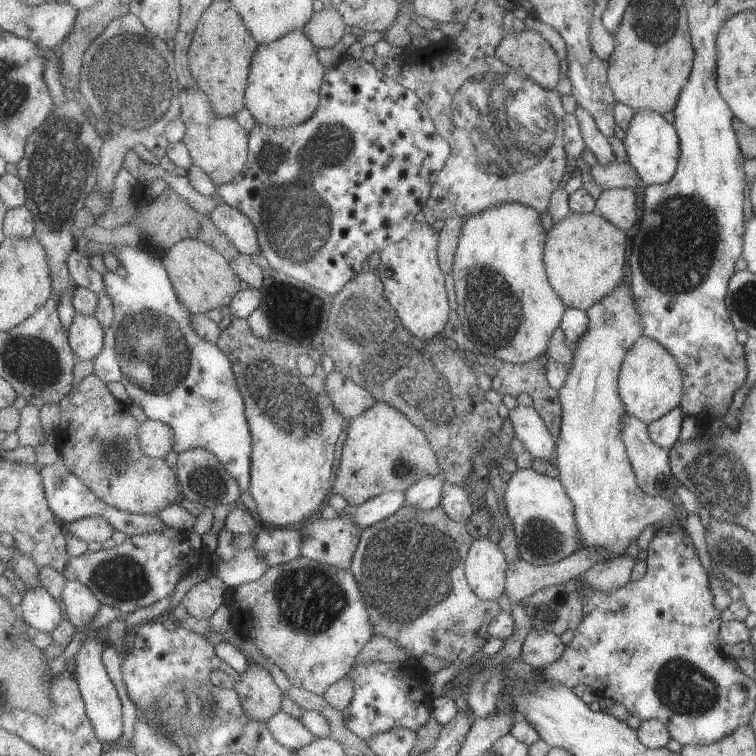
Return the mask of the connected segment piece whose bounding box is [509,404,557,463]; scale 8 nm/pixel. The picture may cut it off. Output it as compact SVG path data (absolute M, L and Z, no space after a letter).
M519 404L509 414L516 430L516 436L525 446L525 450L534 454L537 459L544 459L550 463L556 458L557 443L549 432L544 417L535 407Z

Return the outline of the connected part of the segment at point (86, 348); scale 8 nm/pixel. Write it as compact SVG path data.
M77 313L68 337L81 361L95 360L103 351L106 328L97 315Z

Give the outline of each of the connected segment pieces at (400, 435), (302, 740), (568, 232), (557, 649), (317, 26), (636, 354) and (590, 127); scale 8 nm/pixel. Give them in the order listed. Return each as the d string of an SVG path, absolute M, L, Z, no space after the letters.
M377 401L375 406L369 408L368 411L349 421L349 430L343 446L338 472L332 488L333 492L346 498L349 505L362 505L383 493L391 491L405 493L425 477L443 476L444 470L425 431L392 404Z
M283 710L274 714L267 723L276 739L294 752L311 744L318 737L301 719Z
M570 211L570 213L553 225L548 231L548 242L544 250L544 263L548 277L557 291L557 296L564 300L565 308L586 311L592 304L598 303L605 295L621 284L623 262L625 262L625 246L627 236L617 225L605 220L604 217L592 213Z
M532 628L524 642L521 658L537 671L552 665L565 651L557 633Z
M327 8L315 12L303 29L309 40L312 40L318 48L331 48L339 44L349 30L343 15L338 10Z
M643 335L637 338L620 368L619 393L626 412L647 424L679 405L682 391L681 369L673 355L653 339Z
M577 106L573 112L579 121L581 132L584 135L585 146L593 153L596 162L602 165L613 164L615 154L604 133L595 128L593 117L584 109Z

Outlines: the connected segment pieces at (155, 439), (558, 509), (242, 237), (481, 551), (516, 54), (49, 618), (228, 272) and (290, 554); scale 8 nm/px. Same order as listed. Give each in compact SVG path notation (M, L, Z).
M147 419L140 424L140 443L150 457L164 457L174 450L176 432L164 422Z
M518 469L507 482L504 500L506 512L513 519L520 540L520 557L523 560L537 566L554 565L583 548L576 529L572 500L569 500L559 479L537 474L535 469Z
M222 202L211 214L213 222L236 244L244 255L261 256L256 224L244 212Z
M489 537L474 539L468 552L466 575L477 596L484 601L495 601L503 596L509 565L500 544Z
M533 29L509 30L500 42L498 56L515 70L555 90L559 82L557 52L539 32Z
M43 586L25 590L19 610L34 632L52 633L67 618L61 601Z
M185 239L172 249L162 253L164 265L168 270L180 301L191 314L209 312L213 308L230 306L241 288L242 278L233 270L232 264L216 248L199 239Z
M266 528L256 535L254 548L270 567L277 566L302 555L302 538L300 528Z

